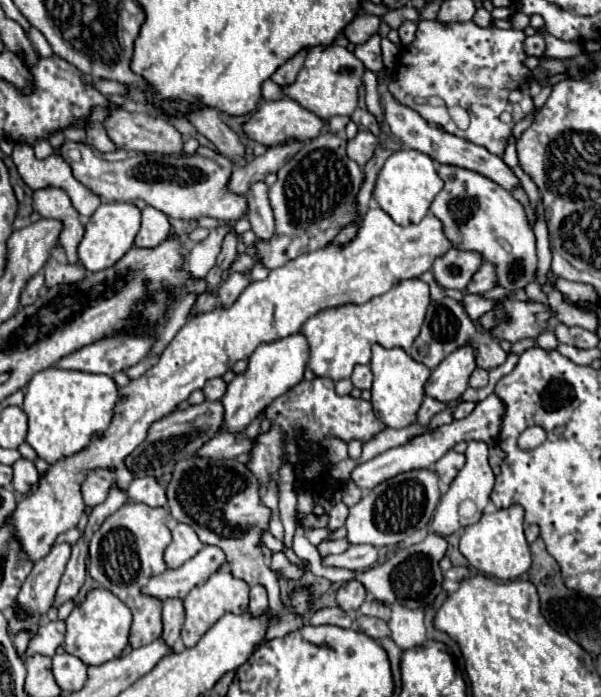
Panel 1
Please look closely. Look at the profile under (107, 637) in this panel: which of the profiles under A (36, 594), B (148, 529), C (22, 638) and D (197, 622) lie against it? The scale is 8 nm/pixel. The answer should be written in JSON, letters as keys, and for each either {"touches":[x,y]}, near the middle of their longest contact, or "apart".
{"A":"apart","B":{"touches":[125,604]},"C":"apart","D":"apart"}

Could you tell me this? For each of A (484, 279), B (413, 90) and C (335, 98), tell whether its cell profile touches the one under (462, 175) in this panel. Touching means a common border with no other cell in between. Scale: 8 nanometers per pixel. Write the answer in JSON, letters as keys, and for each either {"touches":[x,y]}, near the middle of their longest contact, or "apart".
{"A":{"touches":[495,269]},"B":"apart","C":"apart"}

